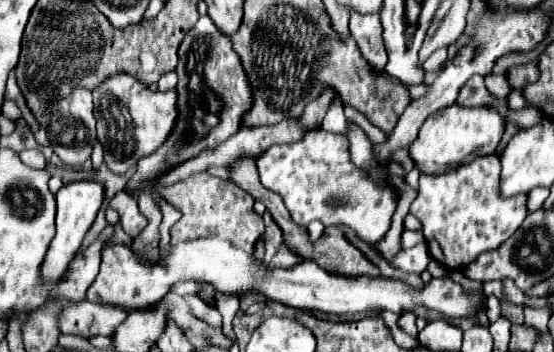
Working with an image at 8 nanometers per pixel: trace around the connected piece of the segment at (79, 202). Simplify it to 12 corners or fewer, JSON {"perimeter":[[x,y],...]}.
{"perimeter":[[93,181],[63,185],[39,279],[57,283],[101,207]]}

